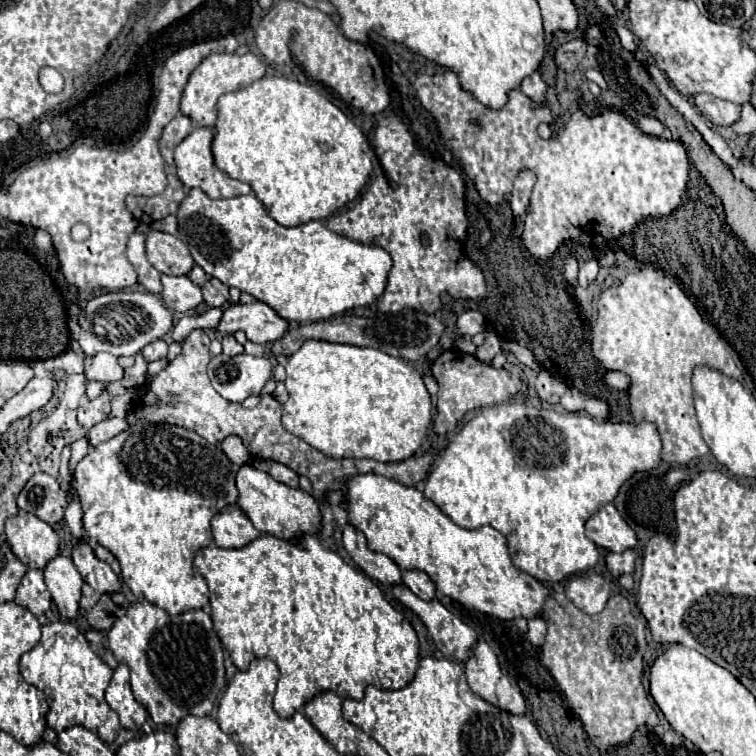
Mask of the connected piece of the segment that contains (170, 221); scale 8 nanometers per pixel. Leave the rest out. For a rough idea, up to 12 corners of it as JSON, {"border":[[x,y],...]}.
{"border":[[167,216],[155,224],[153,230],[177,234],[177,218]]}

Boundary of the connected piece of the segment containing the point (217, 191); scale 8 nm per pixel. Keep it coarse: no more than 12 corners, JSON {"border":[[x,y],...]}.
{"border":[[195,128],[177,148],[187,188],[211,198],[249,194],[213,162],[213,128]]}

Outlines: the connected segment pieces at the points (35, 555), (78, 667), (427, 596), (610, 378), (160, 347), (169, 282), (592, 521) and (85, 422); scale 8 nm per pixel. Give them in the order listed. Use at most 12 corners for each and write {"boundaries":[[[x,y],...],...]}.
{"boundaries":[[[35,514],[5,522],[13,554],[45,568],[59,554],[57,532]],[[69,620],[43,626],[21,656],[45,692],[47,726],[85,726],[105,744],[119,716],[113,670]],[[421,570],[401,572],[403,584],[421,600],[433,600],[435,584]],[[607,372],[605,382],[615,390],[627,390],[631,378],[623,372]],[[153,340],[143,348],[147,362],[167,354],[165,340]],[[161,276],[161,300],[185,314],[203,302],[189,276]],[[613,504],[601,506],[585,522],[597,546],[623,552],[637,542],[635,532]],[[103,390],[77,410],[79,424],[89,430],[109,416],[111,394]]]}

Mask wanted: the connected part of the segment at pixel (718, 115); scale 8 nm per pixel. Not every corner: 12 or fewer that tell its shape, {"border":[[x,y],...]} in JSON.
{"border":[[697,94],[695,106],[717,126],[739,120],[739,104]]}

